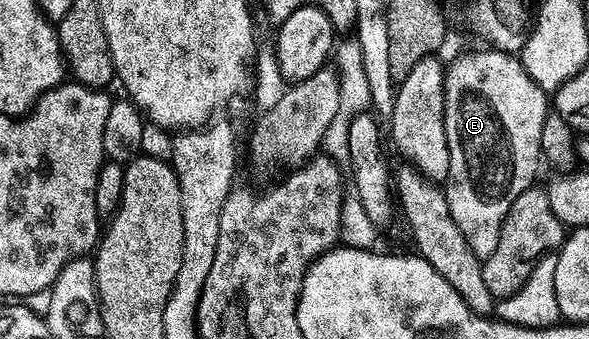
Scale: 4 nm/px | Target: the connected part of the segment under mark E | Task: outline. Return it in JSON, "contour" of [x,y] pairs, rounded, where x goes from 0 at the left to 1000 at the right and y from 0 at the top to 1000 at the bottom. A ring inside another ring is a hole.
{"contour":[[[815,150],[822,156],[788,156],[783,168],[769,174],[754,204],[754,395],[757,398],[757,434],[761,437],[761,510],[750,537],[750,572],[759,631],[767,643],[781,690],[788,696],[788,714],[795,737],[810,764],[830,758],[839,740],[846,711],[849,670],[856,655],[856,637],[866,622],[866,599],[886,575],[886,563],[905,555],[910,522],[910,472],[919,472],[917,410],[924,348],[934,333],[934,298],[927,289],[925,265],[919,263],[896,227],[895,212],[881,177],[868,153]]]}

